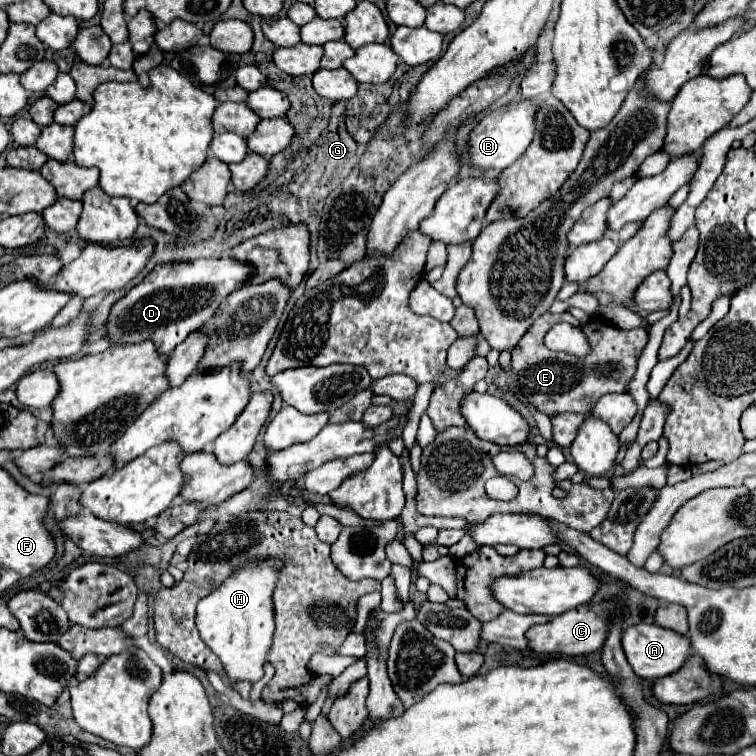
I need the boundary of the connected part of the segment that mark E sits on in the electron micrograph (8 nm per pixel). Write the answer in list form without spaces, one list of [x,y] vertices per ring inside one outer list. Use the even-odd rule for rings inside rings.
[[[568,312],[564,314],[542,314],[536,318],[536,322],[530,326],[530,330],[522,336],[518,346],[512,350],[512,360],[510,360],[510,370],[500,370],[494,378],[494,384],[502,392],[514,394],[514,376],[518,390],[526,396],[528,404],[534,406],[536,410],[544,412],[546,416],[556,416],[562,412],[578,412],[578,414],[588,414],[594,406],[594,402],[602,394],[610,392],[626,392],[626,382],[632,378],[638,356],[642,348],[646,346],[648,332],[644,328],[634,328],[634,330],[622,330],[612,326],[606,320],[600,320],[598,316],[592,316],[588,324],[584,324],[584,334],[590,340],[592,352],[586,358],[574,358],[564,352],[552,352],[544,346],[544,334],[548,328],[552,328],[558,322],[570,322],[580,326],[580,322],[570,316]]]

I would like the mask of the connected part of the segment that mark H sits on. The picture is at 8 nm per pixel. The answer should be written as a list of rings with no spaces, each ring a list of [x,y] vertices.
[[[266,560],[266,562],[256,562],[256,564],[250,562],[250,566],[242,566],[242,570],[234,578],[228,578],[222,586],[218,586],[214,594],[198,602],[196,626],[200,630],[200,638],[220,658],[230,682],[236,682],[236,680],[256,682],[264,676],[262,666],[266,662],[266,654],[270,650],[270,642],[274,634],[274,606],[270,602],[270,592],[274,592],[274,578],[278,578],[280,564],[282,562],[278,560]]]

